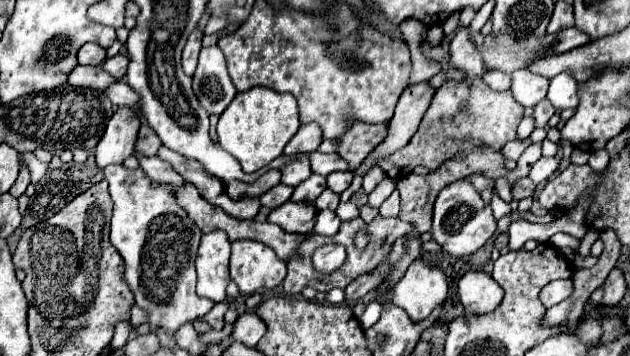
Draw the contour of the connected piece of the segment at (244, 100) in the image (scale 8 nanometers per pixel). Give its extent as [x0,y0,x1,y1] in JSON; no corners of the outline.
[217,87,299,173]

